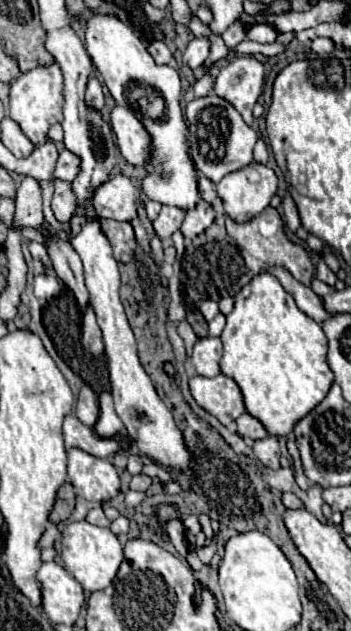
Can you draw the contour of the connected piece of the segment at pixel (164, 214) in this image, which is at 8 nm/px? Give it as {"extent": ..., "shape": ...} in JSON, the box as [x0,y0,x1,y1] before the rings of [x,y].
{"extent":[153,206,185,243],"shape":[[[162,206],[159,217],[153,221],[157,237],[167,243],[171,239],[171,235],[175,231],[179,231],[179,227],[183,223],[183,217],[185,217],[185,211],[181,211],[179,207]]]}

